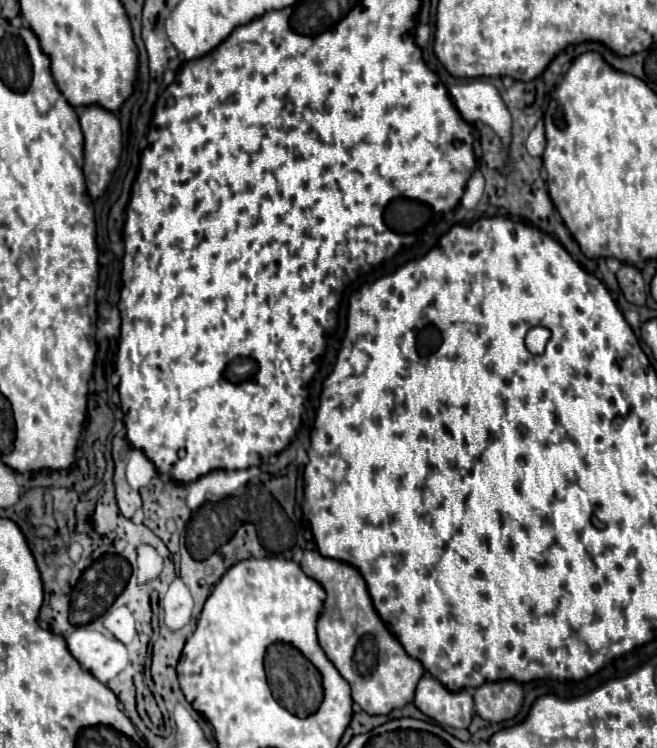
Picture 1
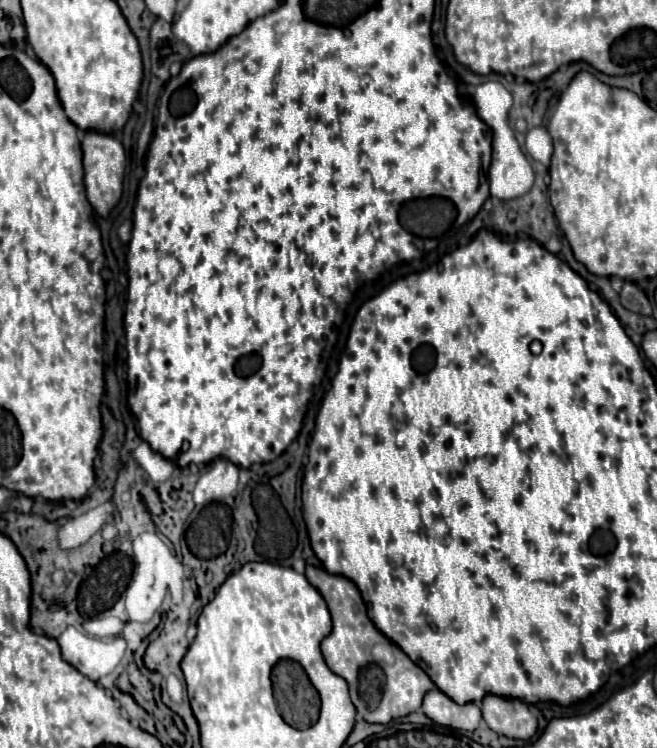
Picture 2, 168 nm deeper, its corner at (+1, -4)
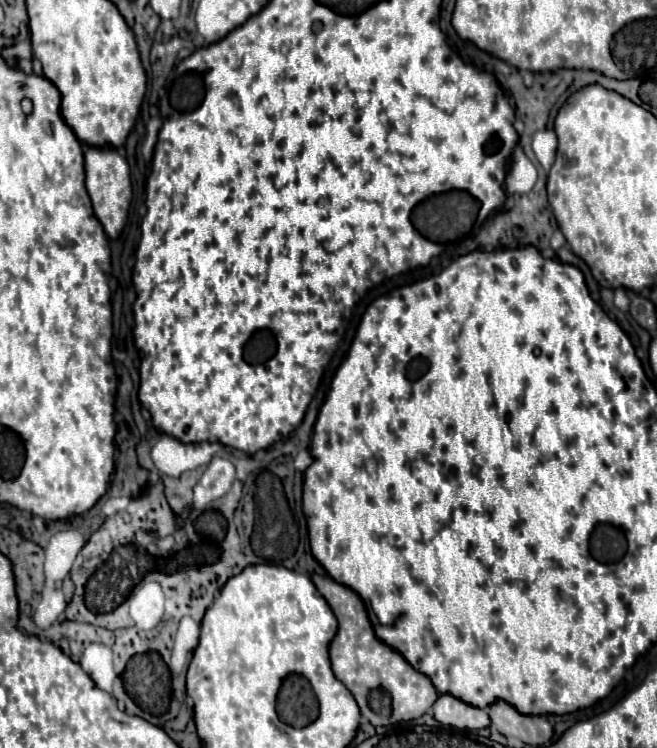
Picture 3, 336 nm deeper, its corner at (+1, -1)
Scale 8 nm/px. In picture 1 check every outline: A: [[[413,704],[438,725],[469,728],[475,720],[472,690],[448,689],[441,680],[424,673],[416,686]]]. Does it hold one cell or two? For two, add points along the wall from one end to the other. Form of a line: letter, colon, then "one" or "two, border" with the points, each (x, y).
A: one

